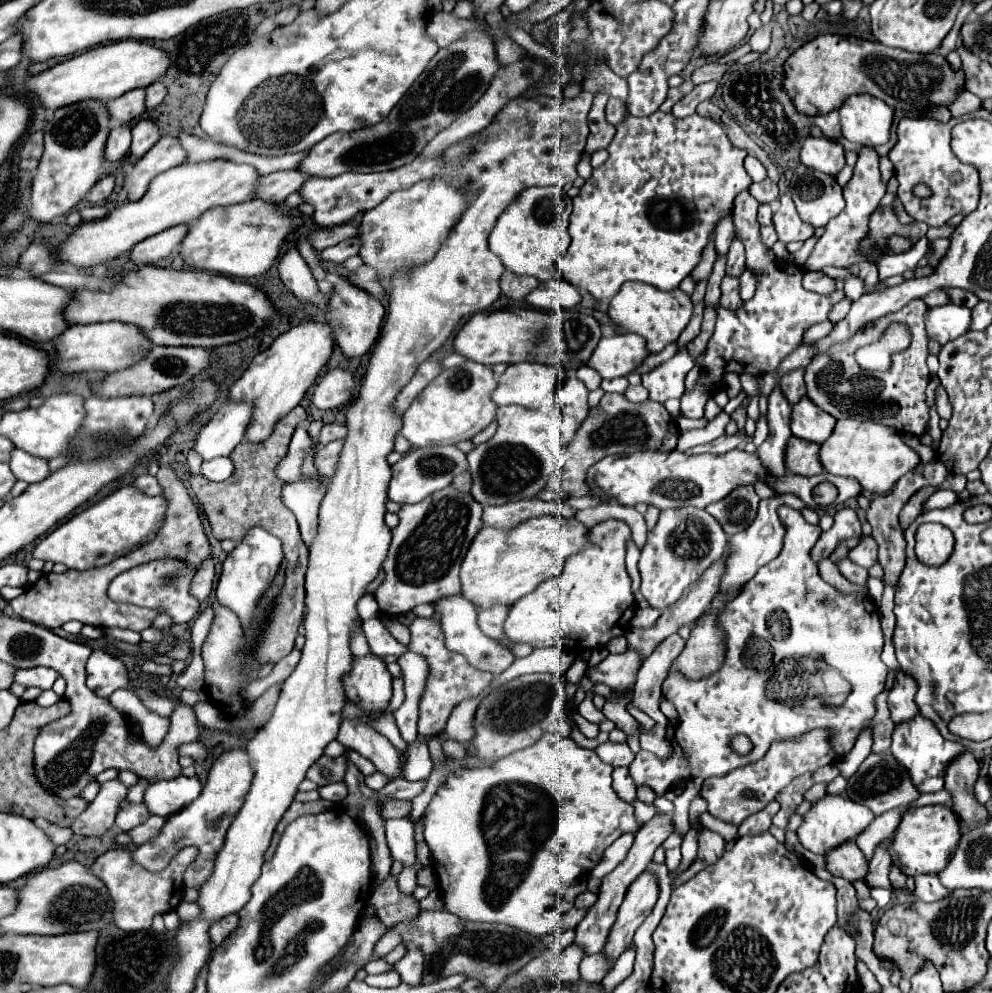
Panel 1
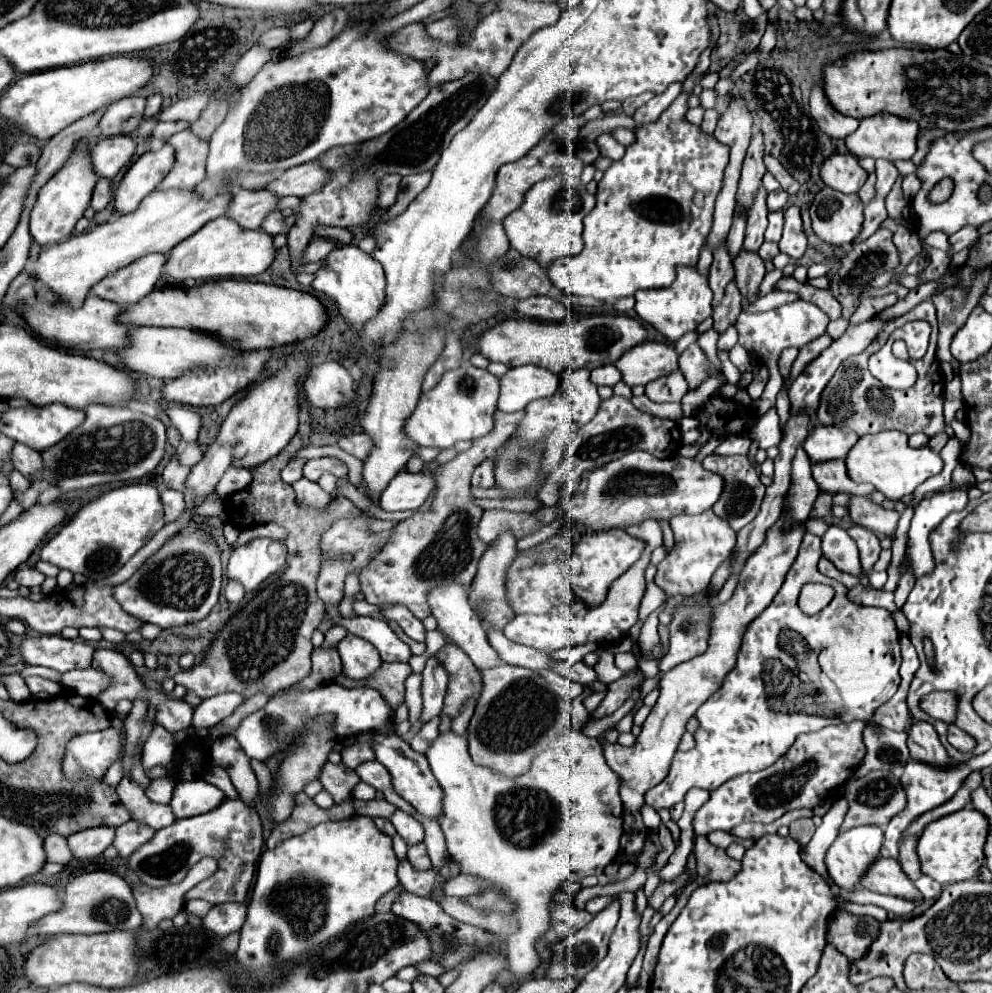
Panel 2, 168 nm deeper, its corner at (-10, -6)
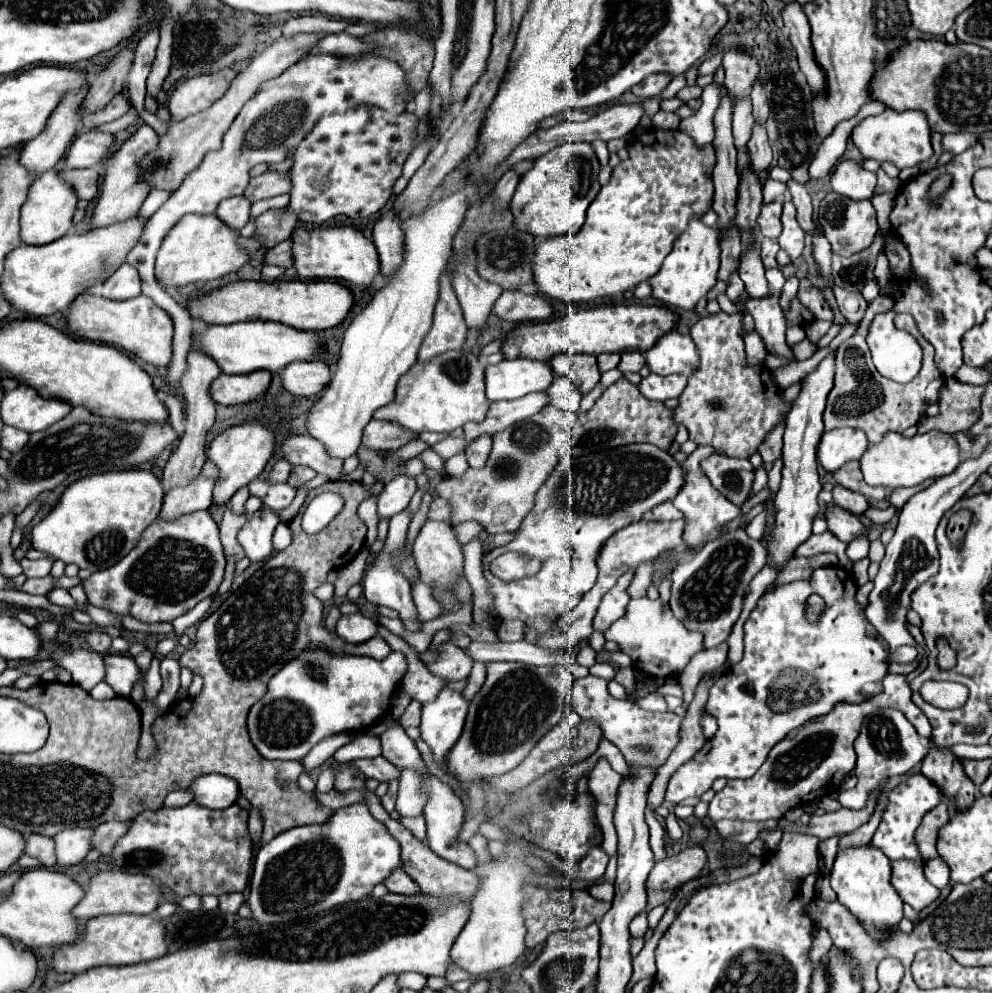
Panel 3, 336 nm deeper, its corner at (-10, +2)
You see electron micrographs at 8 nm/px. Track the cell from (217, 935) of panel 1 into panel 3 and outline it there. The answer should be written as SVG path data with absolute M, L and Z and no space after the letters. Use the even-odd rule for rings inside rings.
M223 894L219 896L219 910L225 914L237 914L243 902L245 902L243 894Z

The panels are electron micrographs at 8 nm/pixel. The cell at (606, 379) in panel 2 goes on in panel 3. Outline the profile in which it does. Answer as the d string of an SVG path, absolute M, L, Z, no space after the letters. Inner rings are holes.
M601 354L601 356L597 356L597 362L599 362L599 370L607 372L611 368L617 368L619 354Z

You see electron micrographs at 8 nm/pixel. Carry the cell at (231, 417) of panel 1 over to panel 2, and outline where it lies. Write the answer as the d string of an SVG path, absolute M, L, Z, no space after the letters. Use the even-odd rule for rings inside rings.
M213 442L205 452L203 460L191 468L191 474L187 478L187 490L191 490L195 498L209 496L211 492L215 492L217 482L221 480L221 476L229 466L231 466L231 450L227 446Z

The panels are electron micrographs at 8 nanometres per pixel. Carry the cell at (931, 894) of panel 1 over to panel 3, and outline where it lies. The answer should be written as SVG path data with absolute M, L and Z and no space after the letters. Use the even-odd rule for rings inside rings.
M933 858L931 862L925 862L923 872L925 872L925 878L937 888L947 886L947 882L949 882L949 870L947 870L947 866L943 866L943 862L939 858Z

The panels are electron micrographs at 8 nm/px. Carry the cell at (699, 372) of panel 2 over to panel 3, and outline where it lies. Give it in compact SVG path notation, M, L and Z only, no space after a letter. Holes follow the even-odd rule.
M741 314L705 316L691 328L691 338L699 354L699 370L689 376L687 388L679 396L675 422L685 424L689 438L697 444L715 446L719 454L749 458L757 452L765 434L789 412L779 398L779 386L765 366L745 366L743 340L739 336Z

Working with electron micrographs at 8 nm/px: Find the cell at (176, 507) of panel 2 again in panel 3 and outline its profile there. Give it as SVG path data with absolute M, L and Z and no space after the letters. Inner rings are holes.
M197 510L177 520L161 520L159 516L117 566L91 574L83 580L83 588L93 606L129 614L141 622L171 622L201 600L215 596L223 582L223 570L219 526L207 510Z

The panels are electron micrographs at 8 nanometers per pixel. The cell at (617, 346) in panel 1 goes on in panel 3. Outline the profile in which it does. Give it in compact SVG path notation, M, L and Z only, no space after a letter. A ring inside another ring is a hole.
M675 330L667 332L651 346L651 350L643 352L645 366L659 374L683 374L689 376L699 366L699 356L695 350L695 344L691 342L691 336L683 336Z

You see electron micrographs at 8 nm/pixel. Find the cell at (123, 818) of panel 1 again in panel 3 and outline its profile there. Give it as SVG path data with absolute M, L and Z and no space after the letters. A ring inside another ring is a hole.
M175 790L175 792L167 794L167 798L165 798L167 808L179 808L189 802L191 802L191 794L187 794L187 790Z

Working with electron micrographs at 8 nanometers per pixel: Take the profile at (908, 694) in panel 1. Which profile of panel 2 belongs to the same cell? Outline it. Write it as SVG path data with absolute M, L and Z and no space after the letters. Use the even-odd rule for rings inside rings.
M915 722L909 730L907 746L911 750L911 758L917 762L925 762L935 768L951 768L955 760L947 754L943 744L939 742L939 736L935 728L927 722Z

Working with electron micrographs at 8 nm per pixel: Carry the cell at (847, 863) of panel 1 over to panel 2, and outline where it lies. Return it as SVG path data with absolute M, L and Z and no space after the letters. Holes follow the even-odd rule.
M879 858L865 874L861 884L877 894L889 894L897 898L905 898L911 902L921 902L923 894L915 888L915 884L903 874L897 860L891 858Z

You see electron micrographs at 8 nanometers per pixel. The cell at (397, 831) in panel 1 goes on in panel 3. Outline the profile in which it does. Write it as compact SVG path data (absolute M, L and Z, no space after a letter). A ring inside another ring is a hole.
M401 770L395 810L403 818L415 818L423 812L423 804L427 798L425 794L421 794L419 788L421 788L421 778L413 770Z

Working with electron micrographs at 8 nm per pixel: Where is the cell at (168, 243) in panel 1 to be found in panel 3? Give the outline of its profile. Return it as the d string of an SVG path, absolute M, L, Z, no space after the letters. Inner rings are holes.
M127 262L121 264L121 268L99 286L99 294L111 300L129 300L139 296L141 294L139 272L135 270L135 266Z

